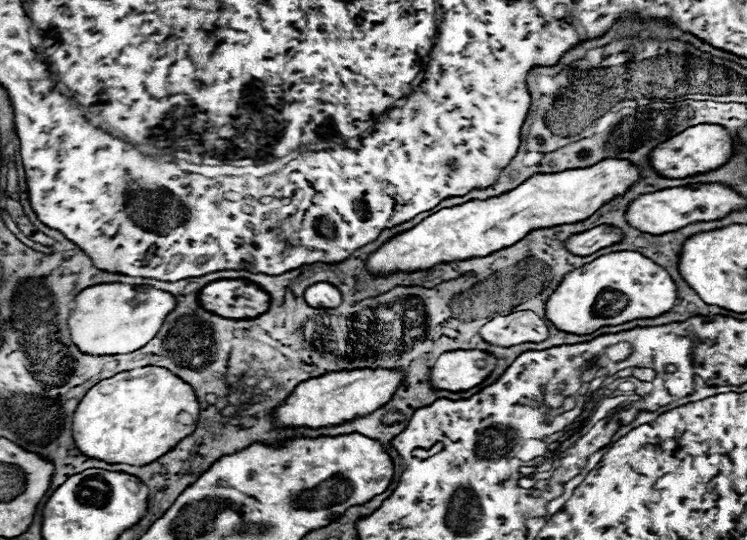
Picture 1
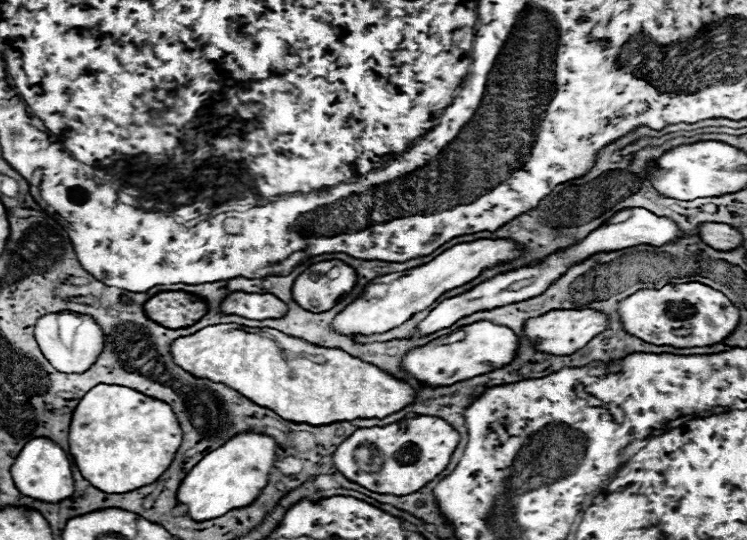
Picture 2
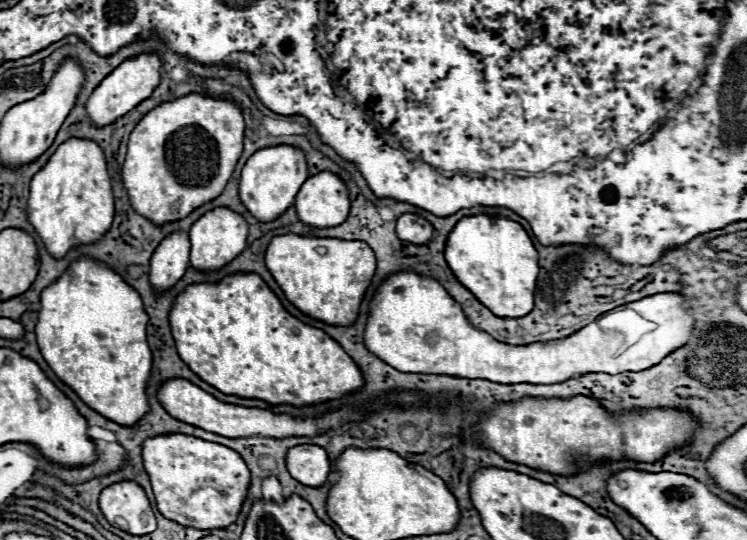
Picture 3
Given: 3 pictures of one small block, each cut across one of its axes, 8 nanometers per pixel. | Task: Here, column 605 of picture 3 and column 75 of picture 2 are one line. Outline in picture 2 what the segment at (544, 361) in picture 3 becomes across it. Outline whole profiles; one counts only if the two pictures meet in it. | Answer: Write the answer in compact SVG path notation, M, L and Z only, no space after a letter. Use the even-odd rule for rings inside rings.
M58 312L58 314L46 314L38 318L34 328L34 338L46 356L46 360L58 370L58 372L86 372L98 358L104 346L104 336L100 326L90 318L74 312Z

